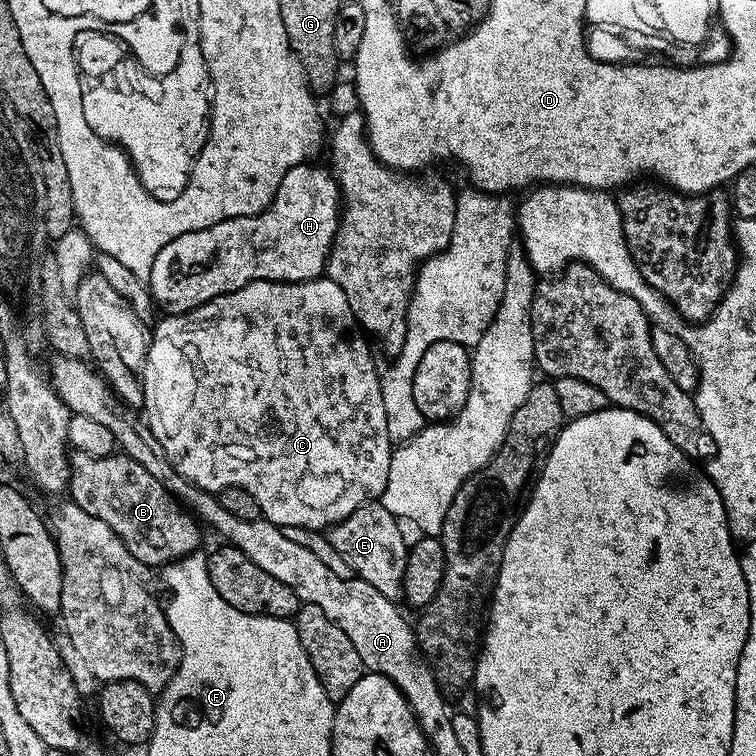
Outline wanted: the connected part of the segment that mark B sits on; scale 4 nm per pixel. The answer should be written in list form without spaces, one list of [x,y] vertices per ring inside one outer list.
[[[73,451],[67,495],[71,503],[86,510],[86,514],[102,518],[102,522],[106,522],[106,526],[131,547],[134,558],[143,564],[167,566],[201,547],[201,525],[181,507],[171,492],[160,485],[158,478],[146,470],[146,466],[138,466],[138,462],[129,456],[91,456]]]

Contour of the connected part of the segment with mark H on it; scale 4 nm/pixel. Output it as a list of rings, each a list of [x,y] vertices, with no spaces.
[[[316,162],[294,166],[294,170],[290,170],[290,174],[286,174],[286,178],[282,178],[282,186],[278,186],[278,194],[274,194],[272,204],[266,210],[259,212],[258,215],[230,218],[229,220],[218,222],[214,226],[206,226],[206,230],[182,234],[178,238],[174,238],[174,242],[166,242],[166,246],[162,246],[162,250],[158,250],[158,258],[154,258],[154,266],[150,270],[146,281],[148,289],[155,300],[155,307],[164,314],[189,312],[198,306],[202,306],[206,302],[210,302],[214,298],[225,296],[234,290],[242,290],[242,286],[246,286],[250,282],[258,282],[259,280],[280,280],[283,284],[293,284],[294,282],[302,282],[303,280],[321,279],[321,277],[325,275],[328,267],[328,255],[330,254],[332,243],[336,237],[336,231],[340,225],[341,211],[342,201],[340,198],[340,188],[336,185],[335,176],[332,175],[327,167],[319,168]]]

